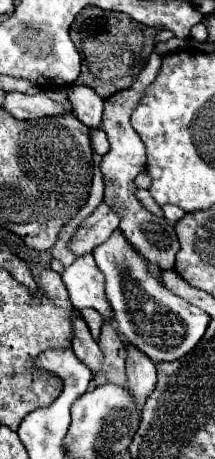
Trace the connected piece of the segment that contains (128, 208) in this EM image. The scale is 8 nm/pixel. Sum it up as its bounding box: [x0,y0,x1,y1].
[100,53,178,269]

